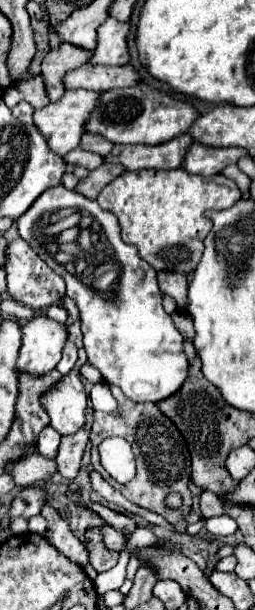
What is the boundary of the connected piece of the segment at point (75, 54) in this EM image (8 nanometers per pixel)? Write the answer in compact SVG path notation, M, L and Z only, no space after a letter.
M61 43L57 49L47 53L47 57L41 63L41 73L47 79L47 91L51 95L51 101L57 101L65 93L63 75L73 71L75 67L87 65L91 57L91 49L83 49L73 43Z

